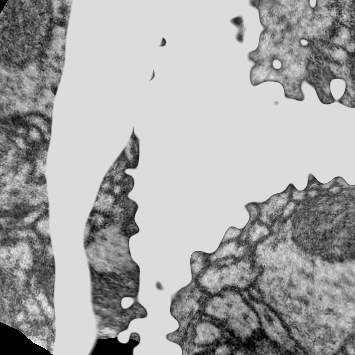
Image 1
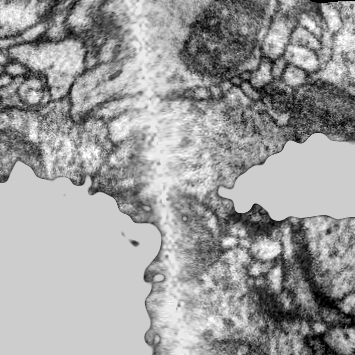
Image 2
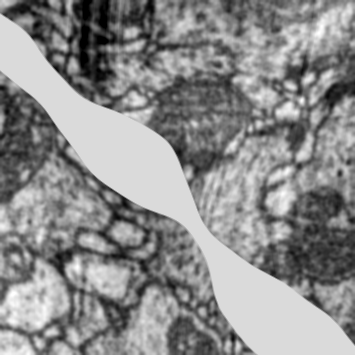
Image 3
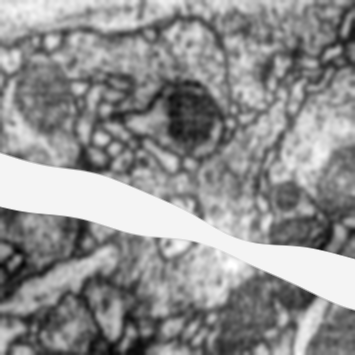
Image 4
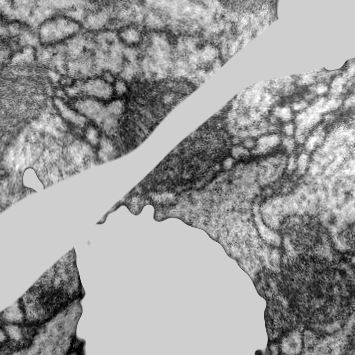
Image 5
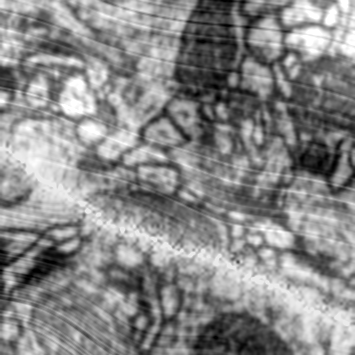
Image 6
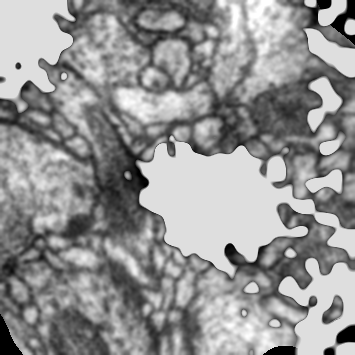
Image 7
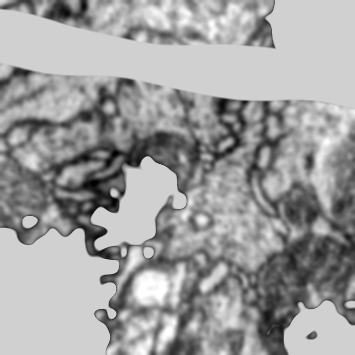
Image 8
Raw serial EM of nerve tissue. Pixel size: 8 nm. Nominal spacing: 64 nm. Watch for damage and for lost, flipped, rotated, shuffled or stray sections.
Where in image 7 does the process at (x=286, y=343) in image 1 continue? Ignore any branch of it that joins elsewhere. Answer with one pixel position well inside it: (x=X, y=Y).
(x=203, y=50)

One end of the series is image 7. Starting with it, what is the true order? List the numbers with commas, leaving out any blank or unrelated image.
7, 6, 1, 2, 3, 5, 8, 4

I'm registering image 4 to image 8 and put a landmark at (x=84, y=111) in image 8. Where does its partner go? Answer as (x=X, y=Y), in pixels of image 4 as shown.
(x=129, y=29)

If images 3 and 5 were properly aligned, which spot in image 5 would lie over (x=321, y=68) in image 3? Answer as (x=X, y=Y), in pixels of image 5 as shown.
(x=311, y=98)

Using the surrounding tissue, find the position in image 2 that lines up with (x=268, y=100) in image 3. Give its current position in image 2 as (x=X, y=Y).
(x=240, y=259)

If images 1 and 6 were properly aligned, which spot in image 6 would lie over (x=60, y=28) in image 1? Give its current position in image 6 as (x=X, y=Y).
(x=254, y=305)

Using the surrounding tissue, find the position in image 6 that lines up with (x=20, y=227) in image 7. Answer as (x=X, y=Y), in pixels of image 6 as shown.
(x=114, y=338)

